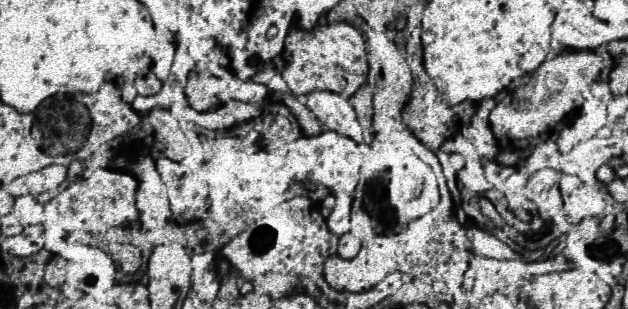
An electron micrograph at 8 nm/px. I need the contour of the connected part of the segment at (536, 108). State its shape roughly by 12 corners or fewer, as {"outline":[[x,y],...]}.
{"outline":[[596,52],[552,54],[490,112],[496,136],[556,136],[602,74]]}

